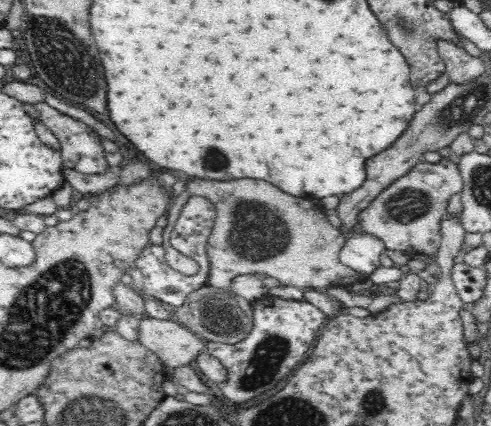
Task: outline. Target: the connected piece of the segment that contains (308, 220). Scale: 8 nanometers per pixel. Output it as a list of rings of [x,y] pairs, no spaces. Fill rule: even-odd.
[[[194,178],[192,182],[188,182],[188,188],[174,198],[174,204],[170,206],[166,218],[168,218],[168,224],[164,228],[164,242],[162,242],[162,248],[164,248],[164,258],[168,262],[168,266],[174,270],[174,272],[180,272],[184,276],[198,276],[200,272],[200,264],[188,256],[182,256],[178,250],[174,250],[170,246],[170,232],[174,230],[178,218],[180,218],[180,212],[182,208],[190,202],[190,198],[206,198],[214,204],[216,208],[216,222],[214,222],[214,228],[212,228],[212,234],[208,236],[206,240],[206,254],[212,262],[212,286],[216,288],[222,288],[222,290],[232,290],[232,284],[236,282],[236,278],[240,276],[250,276],[250,274],[256,274],[256,276],[262,276],[262,278],[276,278],[282,282],[282,286],[296,286],[296,288],[302,288],[302,290],[326,290],[326,288],[334,288],[334,286],[344,286],[344,288],[350,288],[354,282],[360,282],[364,280],[366,276],[354,268],[348,268],[348,266],[342,266],[338,262],[338,256],[342,252],[342,248],[346,246],[346,234],[332,226],[328,220],[326,220],[326,210],[320,210],[320,200],[318,198],[302,198],[302,196],[292,196],[292,194],[286,194],[282,192],[280,188],[272,186],[270,182],[264,182],[264,180],[250,180],[250,178],[244,178],[244,180],[208,180],[208,178]]]

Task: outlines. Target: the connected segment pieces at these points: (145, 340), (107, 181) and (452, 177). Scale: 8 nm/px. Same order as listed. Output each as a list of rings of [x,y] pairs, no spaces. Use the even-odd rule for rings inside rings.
[[[148,316],[142,318],[140,342],[146,350],[154,352],[170,372],[180,366],[188,366],[192,360],[200,358],[206,348],[200,336],[192,334],[182,324]]]
[[[122,162],[114,166],[106,166],[102,174],[82,174],[74,168],[66,168],[62,174],[66,174],[66,182],[78,190],[78,194],[102,194],[108,188],[114,188],[122,182]]]
[[[446,158],[438,164],[420,162],[410,174],[398,178],[366,210],[360,212],[358,226],[382,238],[390,250],[402,250],[410,256],[418,252],[436,252],[442,242],[442,220],[446,218],[448,200],[462,190],[464,180],[458,164]]]

